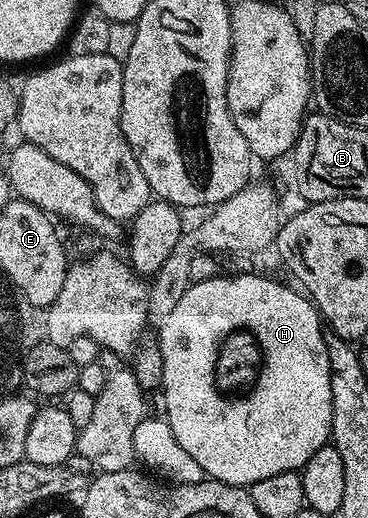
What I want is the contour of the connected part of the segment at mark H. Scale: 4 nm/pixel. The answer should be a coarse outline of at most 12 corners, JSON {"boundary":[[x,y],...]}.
{"boundary":[[264,275],[159,320],[165,411],[248,489],[332,438],[316,304]]}

